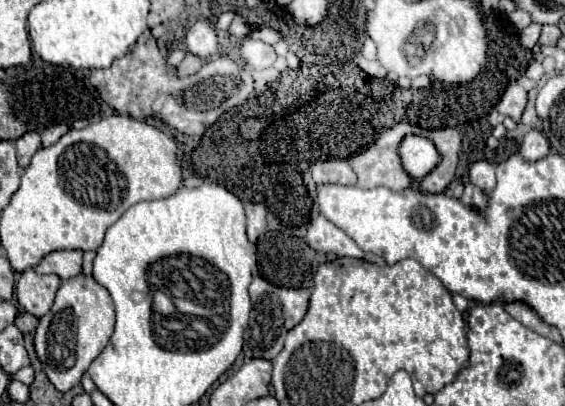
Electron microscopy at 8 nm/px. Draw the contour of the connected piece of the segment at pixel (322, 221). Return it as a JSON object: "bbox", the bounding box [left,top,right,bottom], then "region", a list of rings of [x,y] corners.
{"bbox":[305,215,363,259],"region":[[[319,215],[315,221],[311,221],[309,233],[305,239],[307,239],[309,247],[315,251],[335,253],[337,257],[357,257],[357,259],[363,257],[363,251],[359,249],[359,245],[345,231],[341,231],[337,225],[333,225],[323,215]]]}

